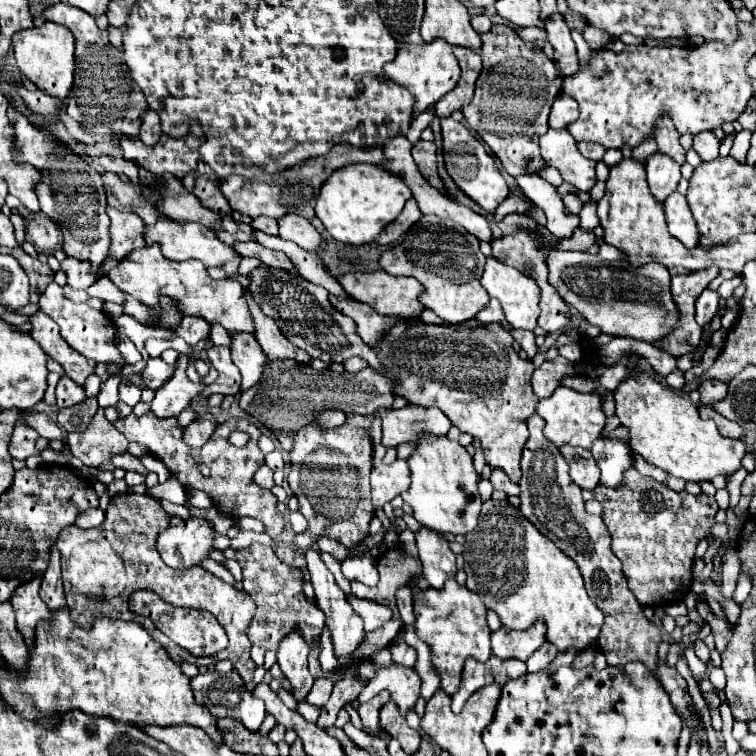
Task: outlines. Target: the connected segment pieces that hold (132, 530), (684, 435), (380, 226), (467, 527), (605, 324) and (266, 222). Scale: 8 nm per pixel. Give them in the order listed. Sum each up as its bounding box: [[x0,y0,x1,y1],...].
[[56,492,256,682],[614,374,746,482],[316,164,412,244],[402,434,482,534],[546,250,678,344],[252,218,278,234]]

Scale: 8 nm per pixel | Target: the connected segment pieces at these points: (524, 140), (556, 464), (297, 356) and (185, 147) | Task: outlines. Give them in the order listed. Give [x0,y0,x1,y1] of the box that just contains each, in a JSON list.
[[462,26,562,176],[520,414,660,670],[244,292,310,364],[122,132,204,180]]

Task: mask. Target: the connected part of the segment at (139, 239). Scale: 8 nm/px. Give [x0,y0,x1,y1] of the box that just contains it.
[106,208,144,260]

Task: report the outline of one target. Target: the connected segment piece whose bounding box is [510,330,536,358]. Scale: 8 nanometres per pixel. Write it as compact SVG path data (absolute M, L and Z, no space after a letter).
M510 330L514 340L522 346L522 350L534 358L536 356L536 344L534 344L534 332L528 332L528 330Z

